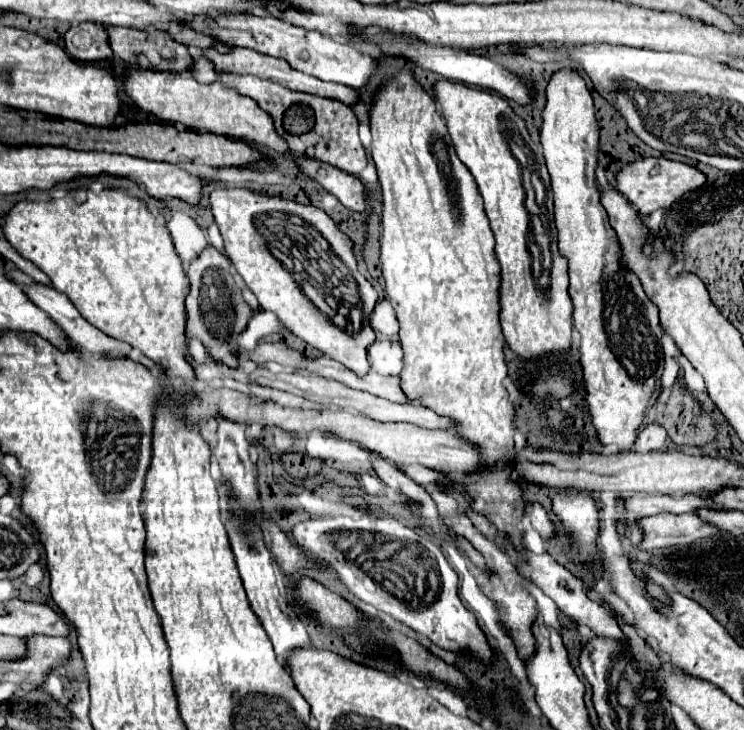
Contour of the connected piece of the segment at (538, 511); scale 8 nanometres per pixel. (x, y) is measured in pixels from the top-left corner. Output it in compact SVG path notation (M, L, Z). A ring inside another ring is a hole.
M526 503L524 505L524 517L528 517L530 525L540 533L544 541L552 541L556 537L556 525L550 519L548 511L540 503Z

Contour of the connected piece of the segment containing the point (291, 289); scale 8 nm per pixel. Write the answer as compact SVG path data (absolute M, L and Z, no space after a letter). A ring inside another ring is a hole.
M220 189L210 193L210 207L214 213L214 219L220 227L220 233L224 237L226 255L232 259L232 265L242 275L250 291L258 297L262 309L272 311L278 315L278 319L302 341L316 347L318 351L332 355L332 359L340 361L344 367L354 371L356 375L366 375L370 371L370 363L366 359L366 349L374 343L374 331L370 327L370 311L378 299L376 289L366 281L366 277L358 271L358 261L354 253L354 241L338 229L338 225L328 217L322 209L314 205L302 205L290 199L284 199L280 195L264 195L250 189ZM296 215L316 227L322 237L330 243L332 251L342 259L342 263L350 269L352 277L356 277L356 285L360 279L360 285L364 285L364 313L362 323L356 333L346 333L340 327L336 327L324 313L320 313L314 303L302 293L290 271L272 255L270 247L278 247L280 241L286 237L286 221Z

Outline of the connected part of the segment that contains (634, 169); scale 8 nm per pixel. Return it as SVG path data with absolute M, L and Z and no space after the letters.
M648 157L648 159L638 159L638 161L626 165L622 171L616 173L616 181L618 181L616 189L620 193L624 193L642 215L650 215L656 209L670 207L684 193L702 187L706 183L706 175L700 169L696 169L694 165L688 165L682 161L672 161L666 157L660 157L660 159Z

